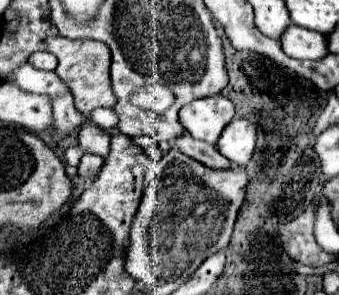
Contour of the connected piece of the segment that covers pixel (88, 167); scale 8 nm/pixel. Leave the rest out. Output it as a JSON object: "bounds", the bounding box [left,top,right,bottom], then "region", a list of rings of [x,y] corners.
{"bounds":[78,153,104,179],"region":[[[84,153],[80,159],[80,165],[78,165],[78,175],[84,179],[94,179],[98,175],[102,163],[104,163],[102,157],[92,155],[92,153]]]}

